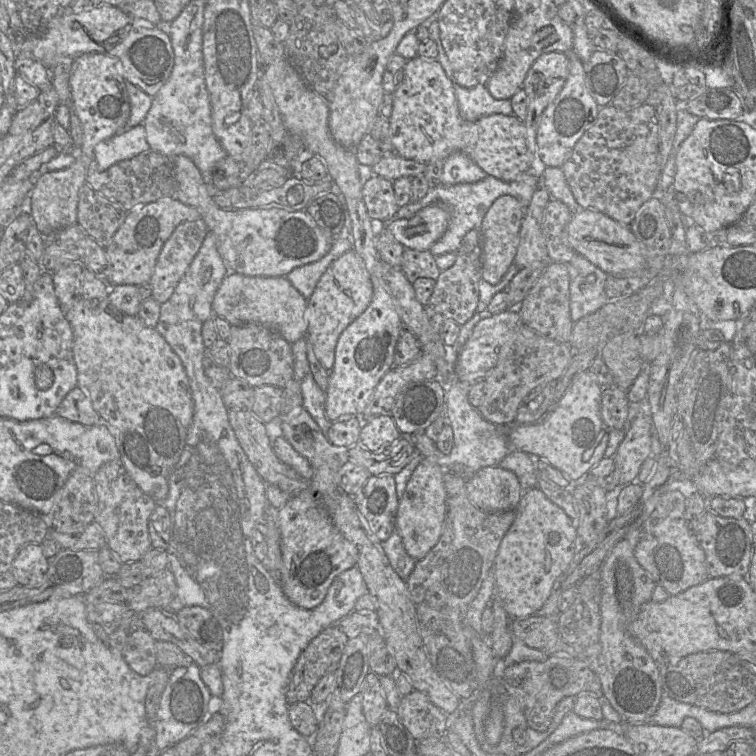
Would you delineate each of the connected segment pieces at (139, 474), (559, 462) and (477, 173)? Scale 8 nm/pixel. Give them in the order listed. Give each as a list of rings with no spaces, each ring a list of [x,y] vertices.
[[[79,300],[72,306],[66,307],[65,317],[70,323],[73,332],[73,358],[77,369],[78,386],[88,394],[94,411],[99,415],[101,421],[110,428],[116,441],[120,461],[128,475],[146,495],[157,503],[162,502],[169,492],[169,475],[180,459],[194,414],[189,380],[180,358],[155,327],[147,327],[138,316],[123,314],[115,309],[108,300],[100,301],[97,307],[91,307],[88,301]]]
[[[589,370],[579,374],[554,408],[538,422],[509,428],[509,443],[515,450],[544,459],[573,482],[580,482],[605,456],[610,428],[601,417],[603,389]]]
[[[455,152],[445,159],[441,183],[444,185],[474,183],[487,176],[488,174],[468,155]]]

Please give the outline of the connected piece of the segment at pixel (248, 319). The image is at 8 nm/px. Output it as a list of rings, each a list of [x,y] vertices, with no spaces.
[[[229,272],[219,285],[213,301],[214,316],[220,316],[232,326],[259,323],[277,331],[290,344],[307,337],[307,299],[285,276],[246,276]]]

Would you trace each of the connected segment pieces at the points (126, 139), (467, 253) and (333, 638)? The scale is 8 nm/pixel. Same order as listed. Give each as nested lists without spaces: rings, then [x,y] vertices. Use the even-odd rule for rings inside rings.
[[[143,124],[133,128],[125,128],[115,136],[95,146],[94,159],[98,170],[105,171],[113,164],[133,158],[149,150],[146,131]]]
[[[472,229],[463,237],[455,263],[441,271],[436,280],[434,291],[424,309],[433,334],[441,340],[441,328],[445,320],[452,319],[461,327],[477,310],[480,298],[479,281],[482,278],[482,255],[481,229]]]
[[[332,625],[308,644],[291,672],[286,691],[288,705],[309,701],[318,681],[328,672],[337,669],[348,639],[338,625]]]

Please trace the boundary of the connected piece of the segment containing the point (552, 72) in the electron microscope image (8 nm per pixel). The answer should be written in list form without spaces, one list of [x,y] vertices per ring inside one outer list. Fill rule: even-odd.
[[[549,52],[541,55],[532,65],[523,83],[523,89],[528,97],[528,111],[525,120],[526,143],[530,152],[530,169],[527,173],[537,174],[542,179],[542,161],[537,145],[538,128],[547,106],[552,103],[563,89],[568,77],[569,59],[562,52]]]

